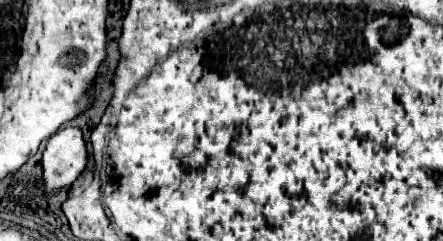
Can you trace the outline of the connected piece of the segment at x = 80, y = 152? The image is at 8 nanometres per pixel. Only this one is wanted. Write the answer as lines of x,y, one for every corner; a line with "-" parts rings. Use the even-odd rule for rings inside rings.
62,128
50,136
42,154
42,180
44,180
44,194
52,196
62,188
70,186
86,166
86,144
82,132
78,128

